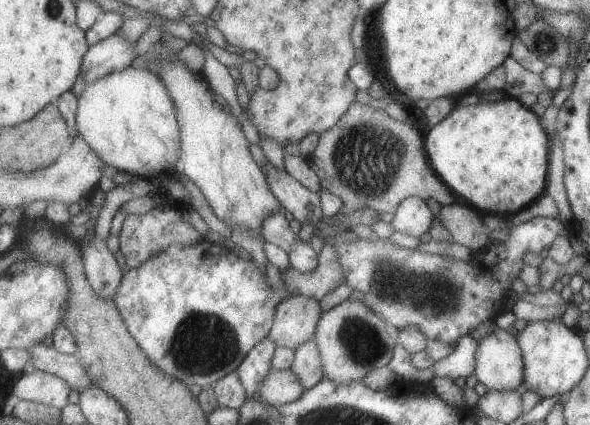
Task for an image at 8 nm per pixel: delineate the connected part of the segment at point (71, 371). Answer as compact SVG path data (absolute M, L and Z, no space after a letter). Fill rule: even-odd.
M43 343L34 345L28 351L32 353L30 359L32 359L33 369L56 374L58 377L66 379L72 389L77 389L81 393L93 384L88 377L86 367L82 367L82 361L78 359L77 354L66 355Z

